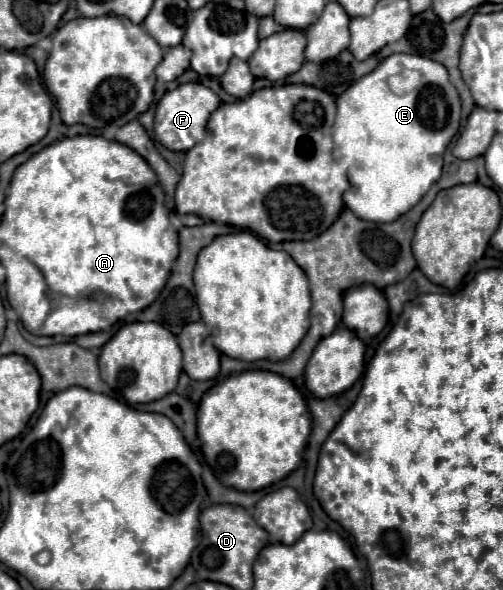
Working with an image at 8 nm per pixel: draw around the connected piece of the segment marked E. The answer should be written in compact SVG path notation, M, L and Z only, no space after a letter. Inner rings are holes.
M418 53L393 54L380 62L375 71L355 81L343 95L337 97L337 119L333 125L333 159L351 163L347 169L353 189L345 191L345 207L363 221L391 223L431 189L443 167L443 153L459 131L461 101L451 85L445 67Z

